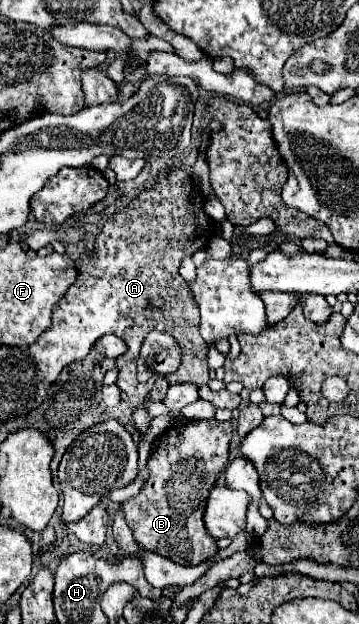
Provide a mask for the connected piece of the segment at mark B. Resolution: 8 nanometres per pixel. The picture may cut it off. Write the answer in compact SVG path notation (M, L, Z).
M212 418L212 420L172 422L164 430L164 434L152 442L152 452L146 462L150 476L136 496L122 502L126 522L140 548L148 552L156 552L182 566L196 566L216 556L218 552L216 540L208 534L202 518L204 518L208 494L228 464L230 440L232 440L232 422L218 422Z

